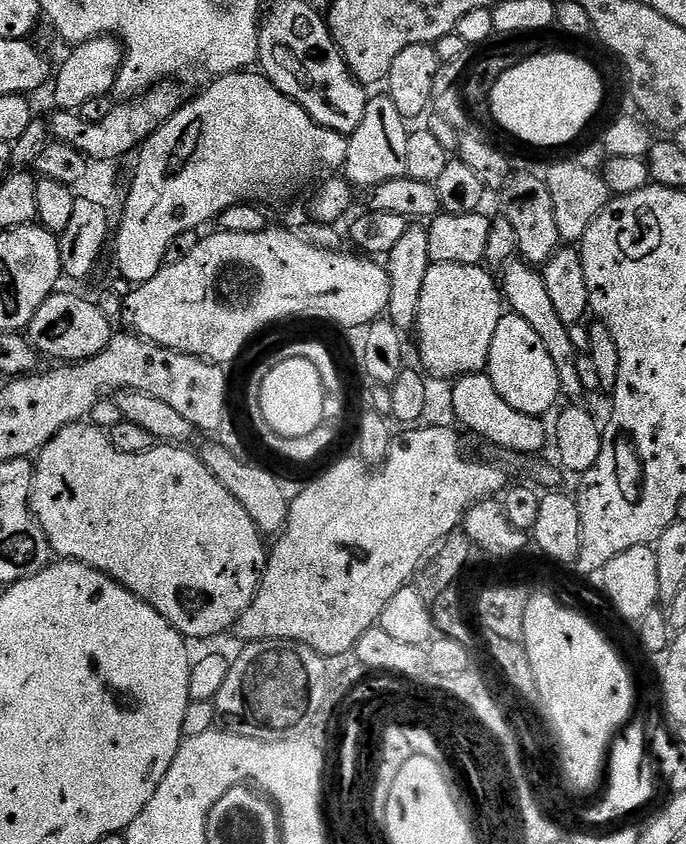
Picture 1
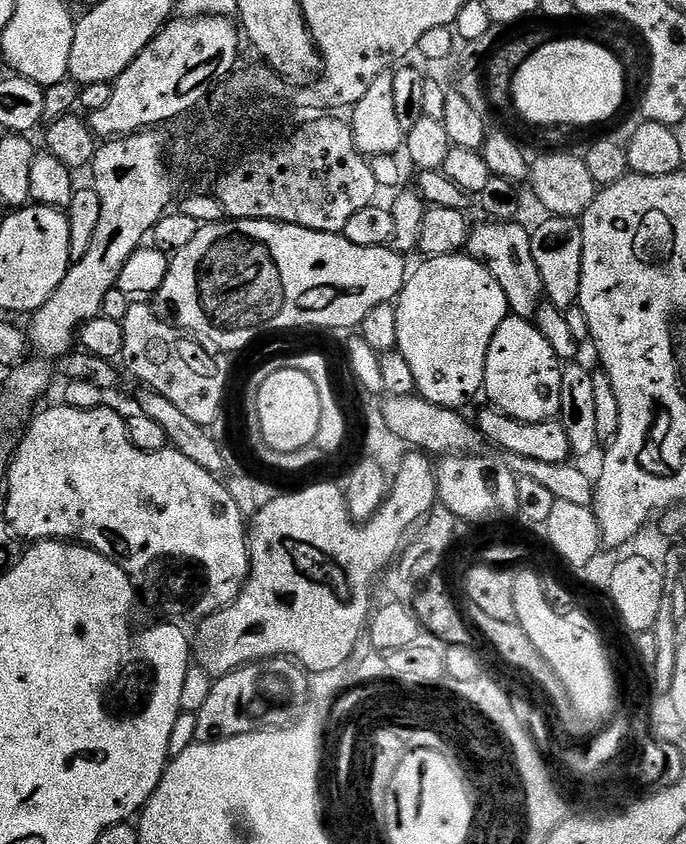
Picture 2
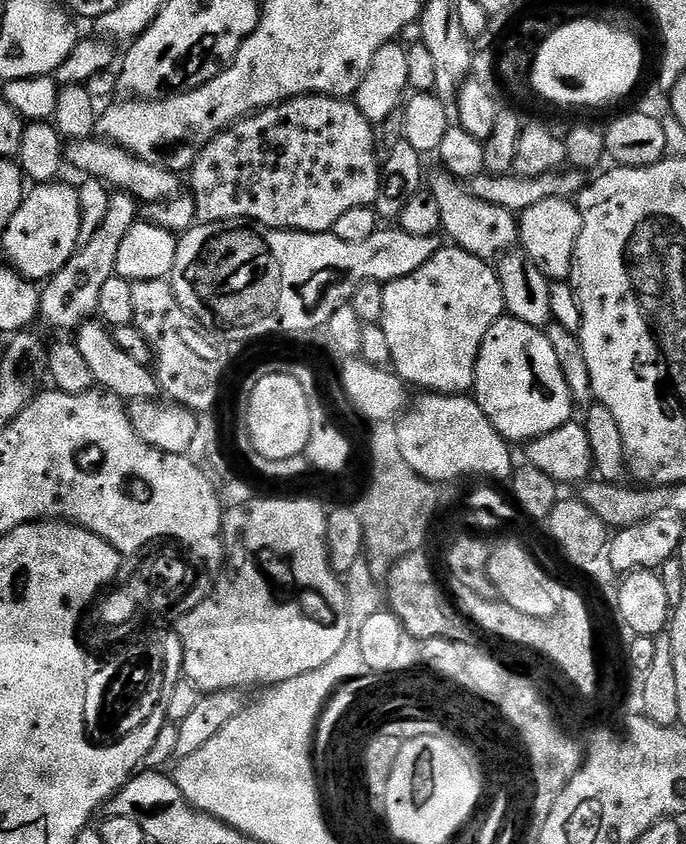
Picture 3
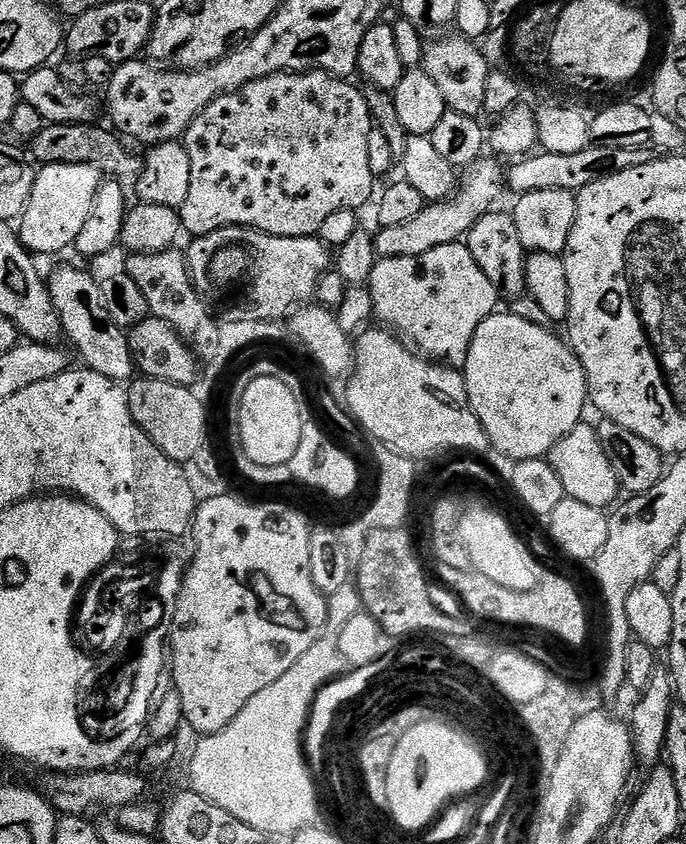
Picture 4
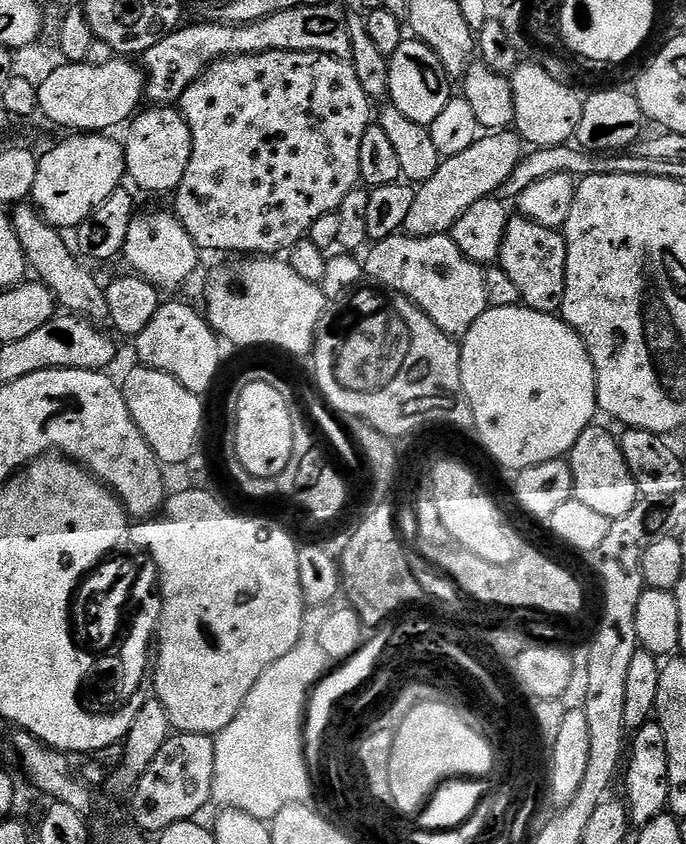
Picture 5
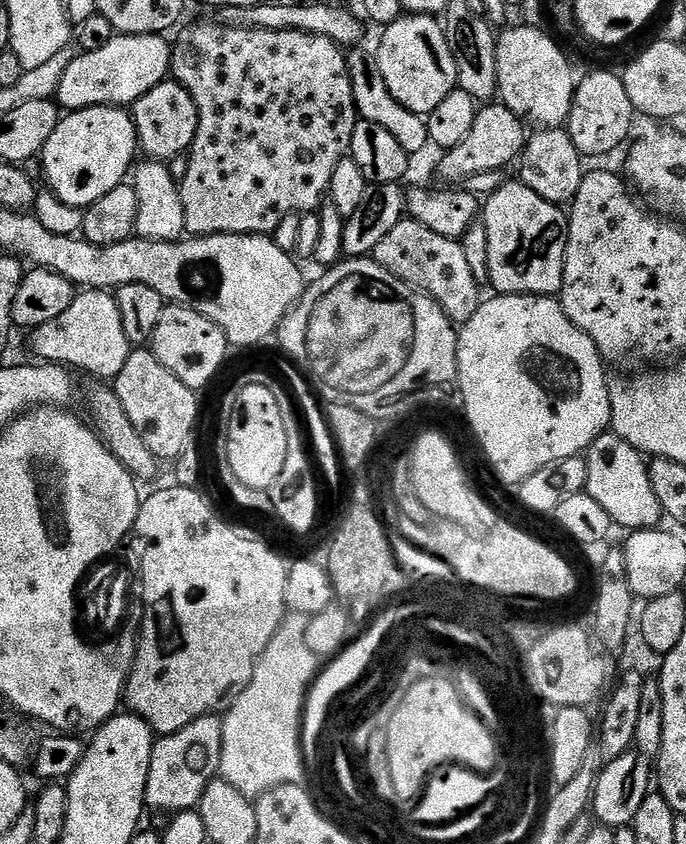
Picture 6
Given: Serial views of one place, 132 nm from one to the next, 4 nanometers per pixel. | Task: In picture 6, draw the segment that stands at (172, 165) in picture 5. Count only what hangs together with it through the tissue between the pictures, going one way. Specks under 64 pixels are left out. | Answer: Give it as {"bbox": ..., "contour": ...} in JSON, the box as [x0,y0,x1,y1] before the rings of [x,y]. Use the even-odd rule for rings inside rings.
{"bbox":[130,78,198,162],"contour":[[[171,78],[164,80],[158,86],[154,86],[154,90],[142,94],[142,98],[138,98],[135,104],[131,105],[130,111],[132,121],[136,124],[139,151],[147,159],[172,162],[175,156],[183,157],[191,149],[198,130],[198,106],[194,106],[194,98],[190,98],[187,90],[176,80]]]}

